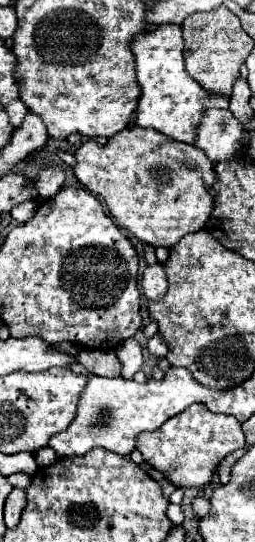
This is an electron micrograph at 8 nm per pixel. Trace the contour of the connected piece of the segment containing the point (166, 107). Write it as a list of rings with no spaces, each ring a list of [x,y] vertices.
[[[159,25],[147,31],[147,35],[137,35],[133,49],[137,83],[141,87],[139,111],[135,117],[139,127],[151,127],[175,141],[191,143],[195,139],[193,129],[199,123],[201,113],[211,107],[229,105],[227,95],[203,91],[203,87],[185,71],[183,35],[179,25]]]

